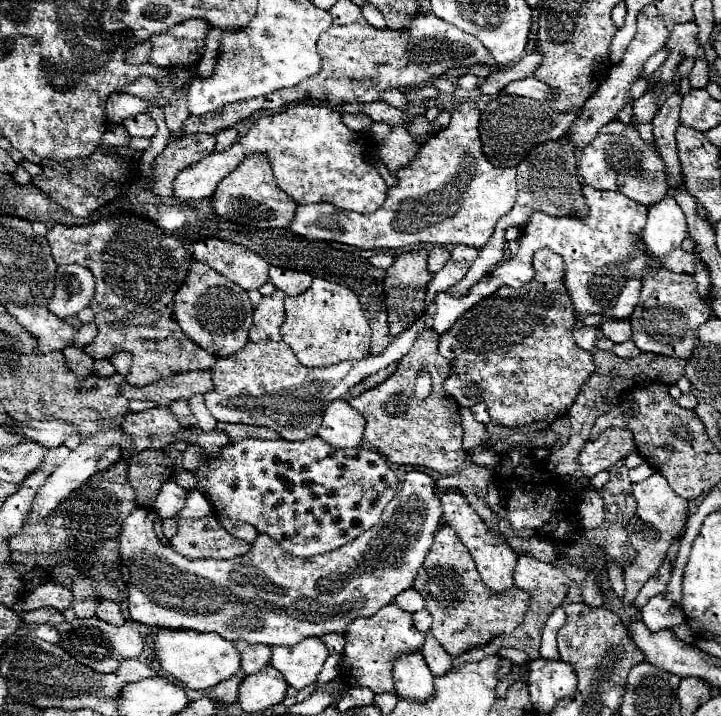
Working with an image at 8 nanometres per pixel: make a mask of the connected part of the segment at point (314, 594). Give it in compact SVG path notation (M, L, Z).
M408 472L400 494L396 494L394 500L384 508L380 524L372 526L370 530L366 530L364 534L360 534L350 544L344 544L344 546L340 546L340 548L336 548L332 552L326 552L322 556L312 556L312 558L296 558L296 556L290 556L284 550L280 550L280 546L276 544L276 540L272 540L266 534L260 534L258 540L256 540L256 544L244 556L238 556L238 558L232 558L232 560L196 560L194 562L194 560L186 560L184 556L180 556L178 552L174 552L172 548L162 546L162 542L158 540L158 536L154 532L154 520L158 520L158 514L152 508L150 510L148 508L138 508L138 510L134 510L124 520L124 526L122 526L122 532L120 532L122 572L124 572L124 582L128 584L128 592L130 592L130 596L128 596L130 616L132 616L132 620L138 620L138 622L148 624L148 626L188 628L188 630L198 630L198 632L216 632L216 634L220 634L226 640L244 640L244 642L250 642L250 644L268 644L268 646L274 646L274 644L294 646L294 644L298 644L298 642L302 642L304 638L310 638L310 636L322 638L322 636L332 634L332 632L344 634L346 628L348 628L348 624L352 624L352 620L362 618L362 616L376 614L382 606L390 604L402 590L406 590L406 588L410 588L414 584L416 572L424 564L424 556L428 556L428 548L432 548L432 540L434 540L436 530L440 526L440 516L442 516L442 512L440 512L440 498L434 492L434 480L428 474L424 474L424 472Z

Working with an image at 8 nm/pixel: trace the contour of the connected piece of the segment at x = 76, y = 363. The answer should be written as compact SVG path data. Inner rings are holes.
M68 346L68 348L64 348L64 352L62 352L64 356L66 356L66 362L68 362L68 366L78 374L78 376L88 376L88 374L92 374L92 366L94 366L94 360L82 350L82 348L78 348L78 346Z

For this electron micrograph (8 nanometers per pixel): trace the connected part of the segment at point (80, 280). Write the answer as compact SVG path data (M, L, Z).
M76 264L58 266L56 288L48 308L60 318L68 318L86 308L92 296L94 296L94 280L88 268Z

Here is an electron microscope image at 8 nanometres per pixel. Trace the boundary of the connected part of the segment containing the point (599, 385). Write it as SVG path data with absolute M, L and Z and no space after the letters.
M596 350L594 362L596 362L596 370L592 372L588 382L584 384L584 388L576 396L576 402L572 404L572 408L568 412L570 422L572 422L572 436L570 436L572 454L578 452L578 448L580 448L578 442L588 440L588 434L590 434L596 418L610 412L616 406L616 402L620 400L620 396L624 394L624 390L636 388L636 386L648 386L648 384L656 384L656 382L672 386L672 384L676 384L676 380L680 376L684 376L684 368L686 368L686 360L658 356L658 354L644 354L644 352L640 356L636 356L634 362L630 362L624 358L618 358L614 352Z

